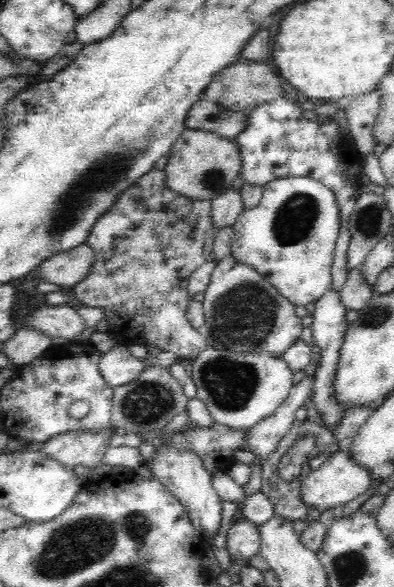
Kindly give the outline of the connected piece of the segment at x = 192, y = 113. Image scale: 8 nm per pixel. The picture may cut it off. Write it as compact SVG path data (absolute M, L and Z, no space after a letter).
M202 99L188 110L184 128L205 130L233 140L246 126L248 114L248 111L230 111L216 102Z

